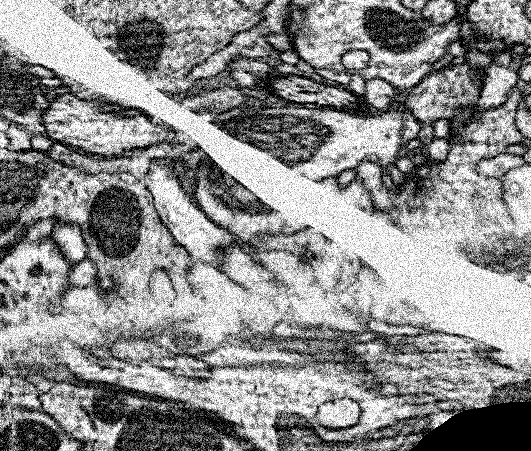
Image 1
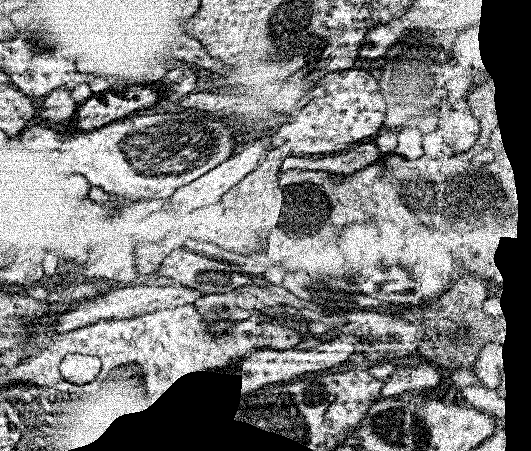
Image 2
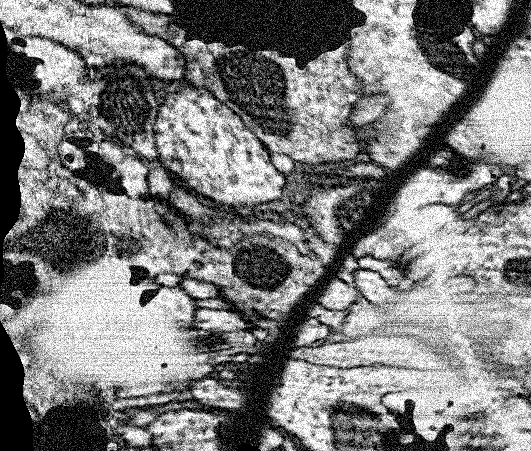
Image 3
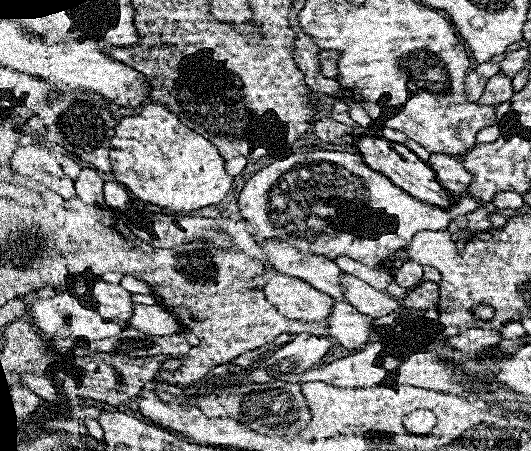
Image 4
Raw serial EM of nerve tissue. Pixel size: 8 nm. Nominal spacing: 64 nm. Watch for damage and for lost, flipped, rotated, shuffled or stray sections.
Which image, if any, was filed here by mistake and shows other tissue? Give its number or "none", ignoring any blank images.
none

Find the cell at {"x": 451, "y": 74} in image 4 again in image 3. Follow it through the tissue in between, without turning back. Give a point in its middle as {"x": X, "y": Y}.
{"x": 409, "y": 42}

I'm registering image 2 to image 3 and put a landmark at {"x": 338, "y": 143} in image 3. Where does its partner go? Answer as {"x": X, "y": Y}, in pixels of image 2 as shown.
{"x": 217, "y": 76}

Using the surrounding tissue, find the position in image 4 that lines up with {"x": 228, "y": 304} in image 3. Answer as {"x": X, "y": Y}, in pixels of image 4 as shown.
{"x": 165, "y": 304}

